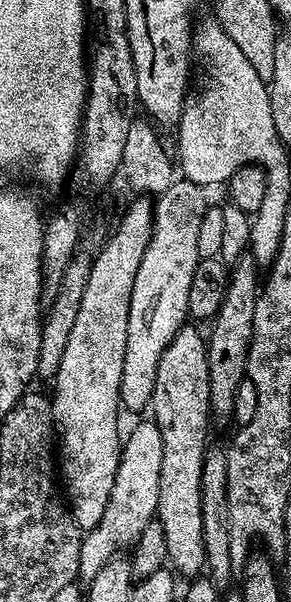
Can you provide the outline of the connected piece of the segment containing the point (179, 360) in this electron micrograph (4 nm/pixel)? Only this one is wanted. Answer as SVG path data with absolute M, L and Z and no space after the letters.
M195 326L177 330L169 346L165 346L161 362L157 362L149 412L157 430L161 430L161 494L157 519L165 534L167 563L180 577L195 578L207 563L205 538L201 534L201 474L209 447L207 416L212 411L207 342L204 333L191 327Z

